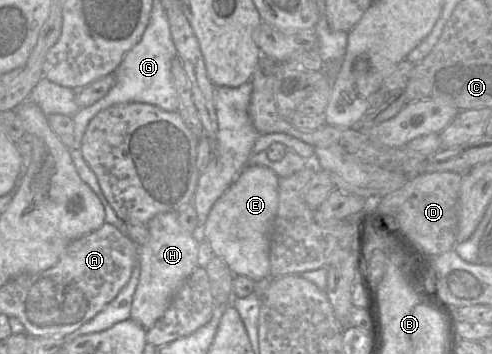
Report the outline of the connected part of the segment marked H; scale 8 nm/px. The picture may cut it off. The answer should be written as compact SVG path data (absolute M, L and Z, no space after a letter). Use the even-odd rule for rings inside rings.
M177 212L158 213L146 224L149 239L139 246L140 277L132 299L130 319L149 330L166 311L176 291L198 266L199 242L182 229Z

